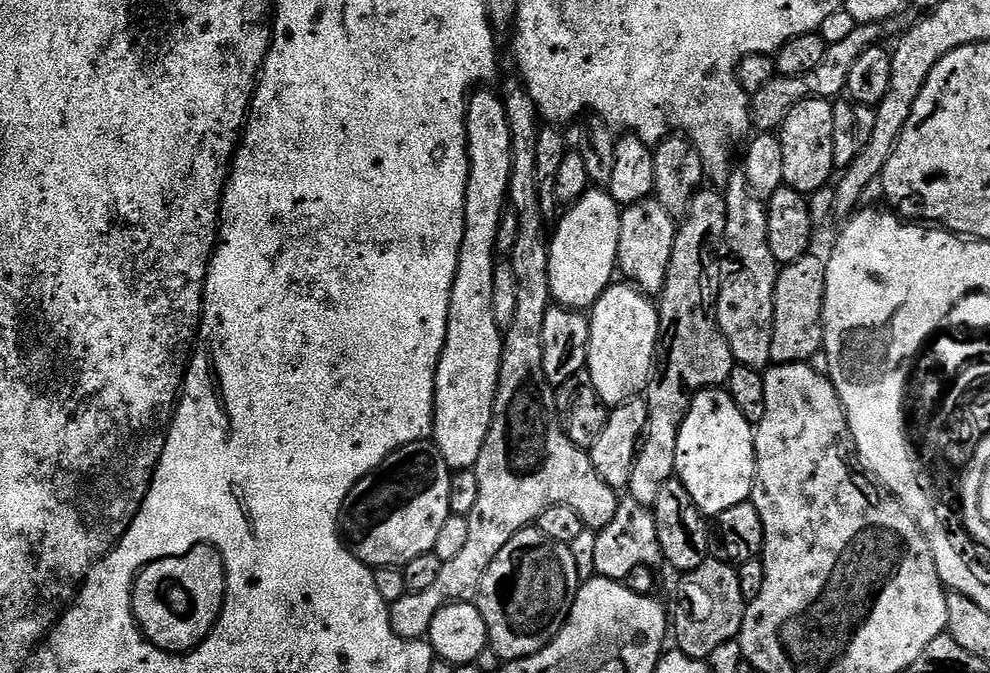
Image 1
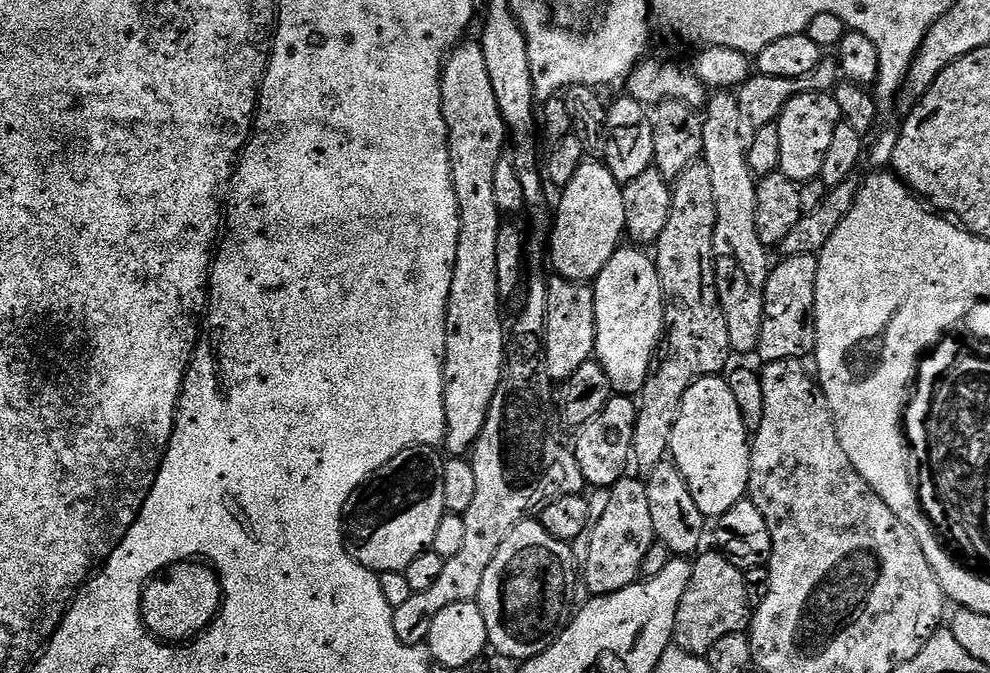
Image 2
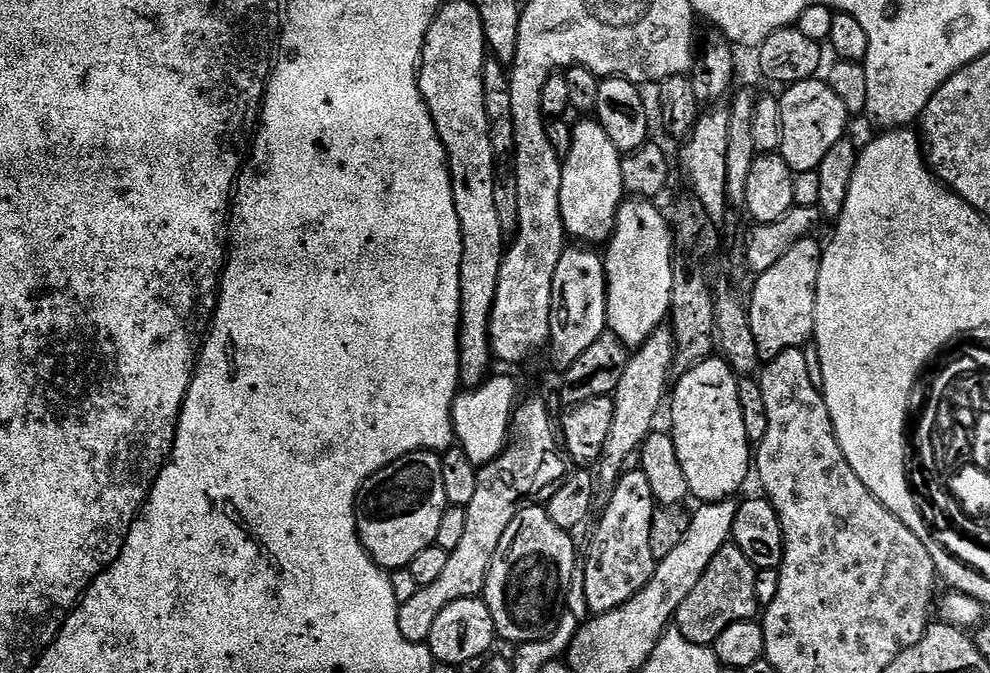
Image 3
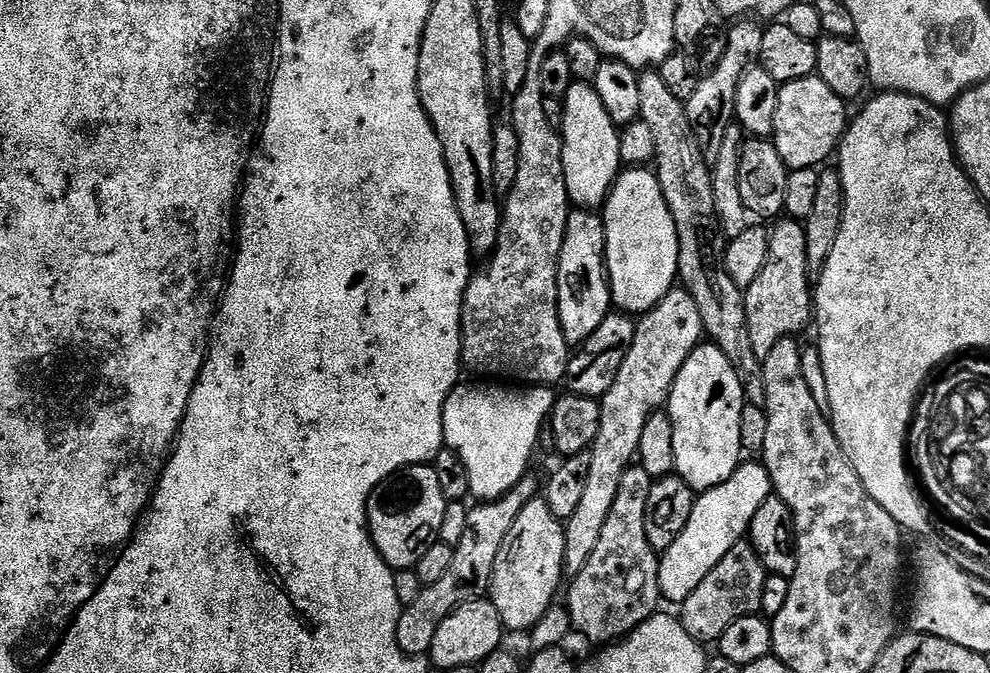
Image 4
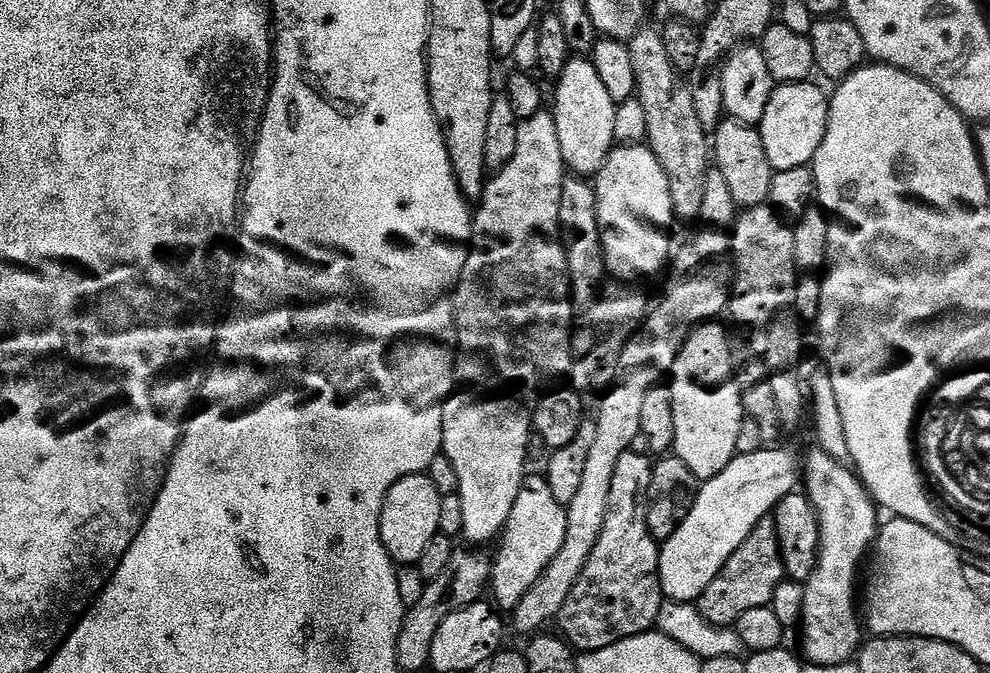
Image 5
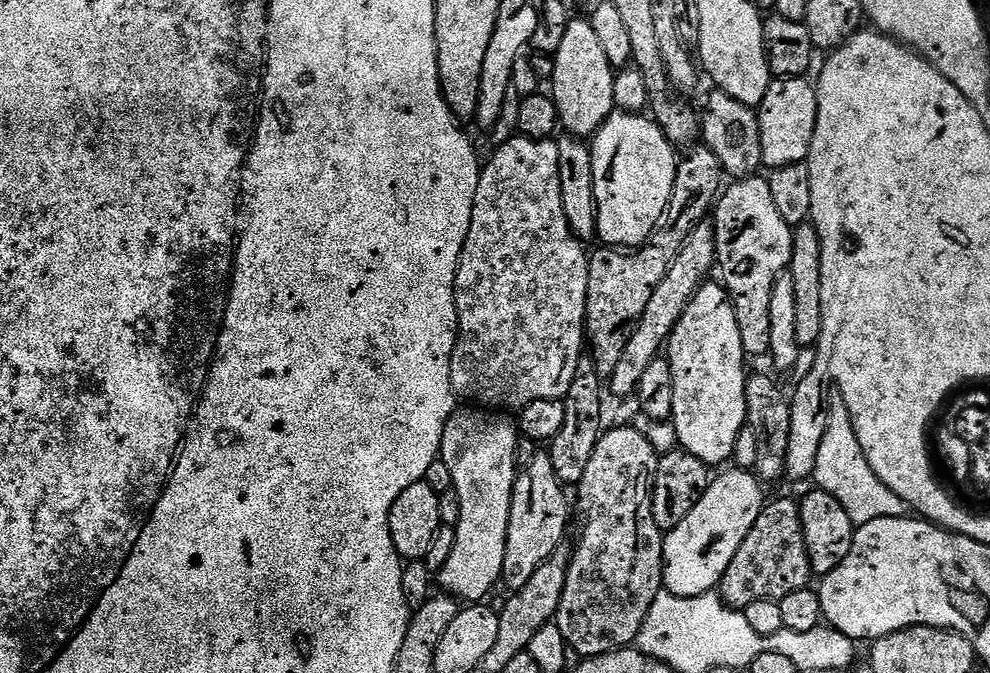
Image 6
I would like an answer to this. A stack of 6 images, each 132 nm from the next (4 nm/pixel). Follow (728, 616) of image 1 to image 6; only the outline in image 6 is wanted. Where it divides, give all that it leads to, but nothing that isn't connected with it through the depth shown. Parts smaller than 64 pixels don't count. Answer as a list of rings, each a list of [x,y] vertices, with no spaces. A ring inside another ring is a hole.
[[[784,496],[781,500],[769,499],[765,503],[753,528],[742,542],[742,546],[738,546],[738,554],[734,554],[734,562],[730,562],[726,574],[720,579],[718,595],[727,607],[742,610],[746,606],[751,606],[753,602],[762,602],[763,600],[779,602],[787,595],[809,587],[812,584],[811,580],[814,580],[814,573],[804,541],[800,506],[795,499],[791,500],[790,497]]]

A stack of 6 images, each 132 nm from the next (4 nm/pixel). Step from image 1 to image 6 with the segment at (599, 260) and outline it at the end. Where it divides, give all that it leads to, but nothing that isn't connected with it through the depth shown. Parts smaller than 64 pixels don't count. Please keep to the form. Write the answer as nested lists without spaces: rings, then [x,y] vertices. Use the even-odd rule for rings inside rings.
[[[569,19],[566,34],[554,53],[554,74],[550,86],[558,124],[565,133],[577,138],[591,138],[612,115],[616,108],[614,70],[610,62],[606,62],[606,53],[598,43],[598,34],[594,34],[591,19]]]

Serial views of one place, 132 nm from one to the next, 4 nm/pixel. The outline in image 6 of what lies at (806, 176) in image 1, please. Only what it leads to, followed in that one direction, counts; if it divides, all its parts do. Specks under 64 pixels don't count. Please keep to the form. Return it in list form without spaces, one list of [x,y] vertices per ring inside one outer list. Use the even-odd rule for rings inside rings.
[[[773,79],[766,90],[766,98],[762,98],[758,115],[765,169],[771,170],[807,161],[816,129],[816,90],[811,79]]]

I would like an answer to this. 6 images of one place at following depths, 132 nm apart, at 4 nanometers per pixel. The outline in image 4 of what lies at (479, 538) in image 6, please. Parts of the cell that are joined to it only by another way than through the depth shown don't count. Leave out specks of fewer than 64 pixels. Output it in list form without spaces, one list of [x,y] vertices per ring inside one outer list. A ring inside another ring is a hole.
[[[476,382],[480,384],[457,383],[452,389],[452,393],[446,398],[444,403],[444,443],[459,456],[462,466],[465,467],[466,474],[469,476],[469,490],[473,497],[480,502],[497,500],[499,496],[505,496],[511,488],[519,481],[523,480],[529,471],[528,463],[532,460],[532,451],[536,448],[536,443],[540,440],[540,427],[545,427],[546,421],[551,417],[552,408],[556,405],[558,399],[557,393],[548,386],[505,386],[500,382]]]

